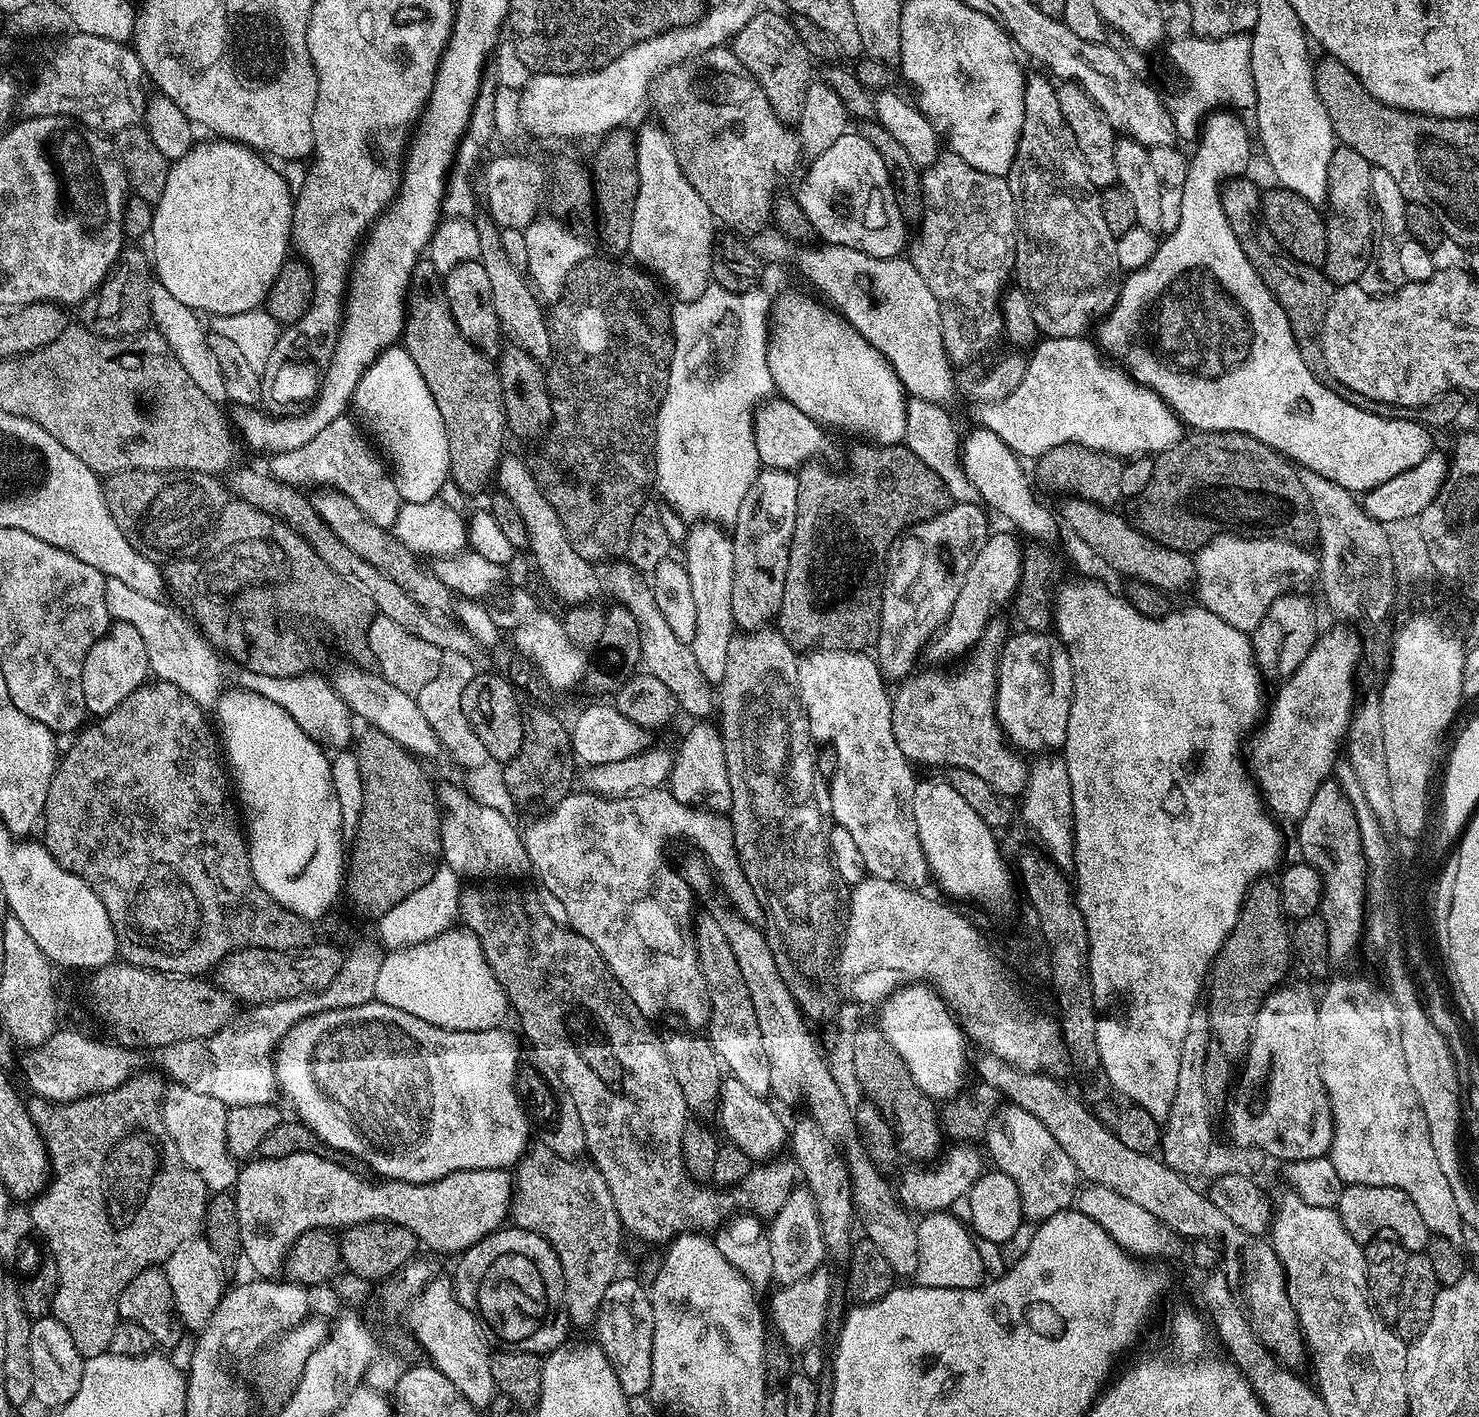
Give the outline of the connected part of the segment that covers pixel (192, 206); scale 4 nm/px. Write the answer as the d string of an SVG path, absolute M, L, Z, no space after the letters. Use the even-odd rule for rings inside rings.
M212 138L209 144L193 143L192 149L181 160L175 161L169 167L166 190L162 190L162 198L154 205L152 213L150 260L154 265L154 276L158 283L165 287L170 294L178 298L178 301L195 309L197 313L204 314L204 312L209 312L208 316L213 318L215 316L255 312L263 305L274 278L278 278L278 270L282 270L285 259L290 252L294 192L293 189L288 189L288 184L284 181L283 174L275 166L277 167L275 163L269 162L256 149L250 148L246 144L238 144L236 141L227 138Z

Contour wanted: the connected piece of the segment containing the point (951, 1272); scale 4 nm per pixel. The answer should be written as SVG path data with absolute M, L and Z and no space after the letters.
M948 1210L930 1212L919 1217L916 1233L918 1234L918 1270L914 1280L921 1288L979 1288L985 1283L986 1273L982 1258L978 1258L978 1246L969 1225Z

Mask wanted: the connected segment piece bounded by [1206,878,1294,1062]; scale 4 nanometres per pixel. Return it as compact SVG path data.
M1272 878L1255 880L1242 902L1234 930L1222 942L1210 969L1212 997L1206 1005L1208 1026L1215 1043L1222 1046L1229 1060L1239 1061L1247 1053L1260 1002L1272 989L1285 983L1284 975L1292 960L1294 964L1290 924L1280 905L1279 883Z

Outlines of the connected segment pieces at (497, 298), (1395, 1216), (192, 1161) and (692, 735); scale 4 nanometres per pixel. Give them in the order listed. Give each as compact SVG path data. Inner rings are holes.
M487 214L479 217L476 229L480 243L479 262L482 266L486 266L486 275L490 278L490 295L494 298L494 314L498 314L503 333L507 339L508 336L512 339L509 341L515 347L526 350L526 354L530 354L536 361L551 361L552 343L548 333L545 309L543 307L540 309L539 302L541 303L541 301L538 299L537 293L530 287L529 281L525 279L522 272L522 277L520 277L519 270L512 265L510 258L512 256L506 247L506 240L501 229L497 228L491 216Z
M1350 1184L1339 1189L1340 1201L1334 1204L1340 1216L1342 1226L1346 1226L1346 1234L1354 1238L1360 1245L1369 1244L1381 1234L1387 1234L1398 1241L1409 1252L1423 1252L1427 1249L1430 1233L1426 1221L1418 1211L1418 1206L1402 1190L1394 1186L1370 1186L1369 1184Z
M172 1082L165 1087L160 1113L170 1138L174 1138L178 1146L178 1154L182 1154L182 1162L186 1162L186 1166L193 1168L202 1178L202 1182L206 1182L209 1193L229 1191L236 1183L238 1164L228 1153L226 1146L228 1109L224 1104L218 1102L218 1098L198 1094L198 1090L190 1090Z
M696 722L684 736L684 741L674 752L672 775L668 778L667 787L674 798L697 809L709 812L727 813L732 806L730 794L730 778L726 774L726 758L724 757L724 740L720 736L719 727L712 722Z

